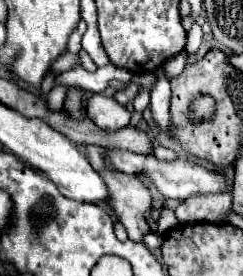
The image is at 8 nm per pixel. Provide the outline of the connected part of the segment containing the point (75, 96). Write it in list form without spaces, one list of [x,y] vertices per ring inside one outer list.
[[[71,88],[63,106],[65,112],[69,112],[71,116],[81,116],[83,114],[83,90],[81,88]]]

